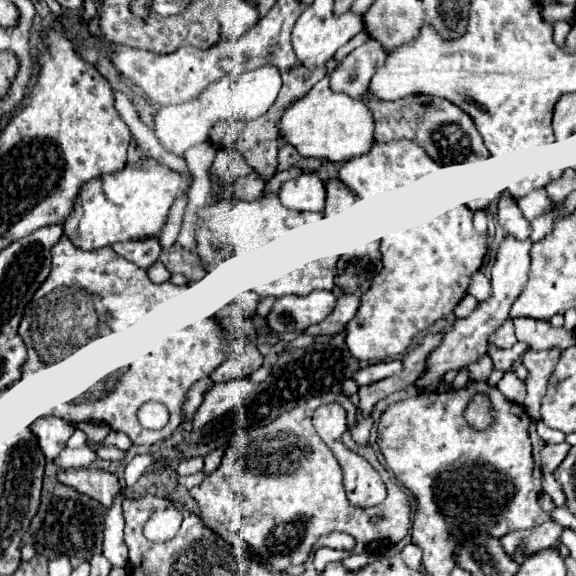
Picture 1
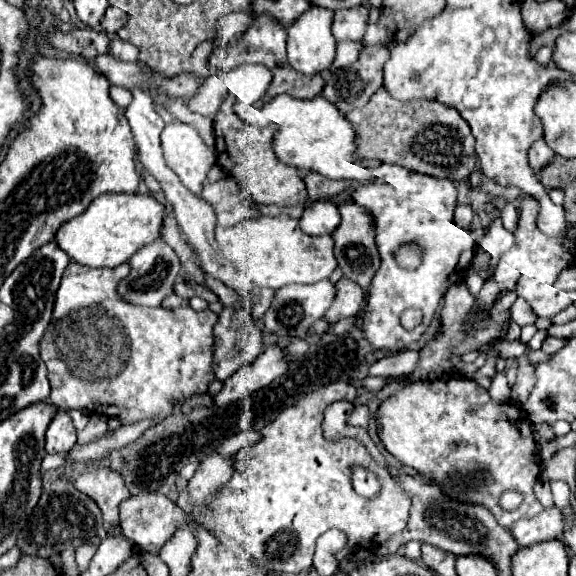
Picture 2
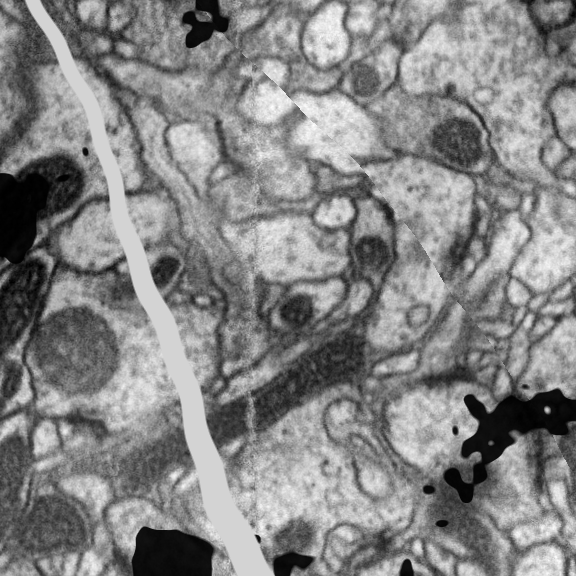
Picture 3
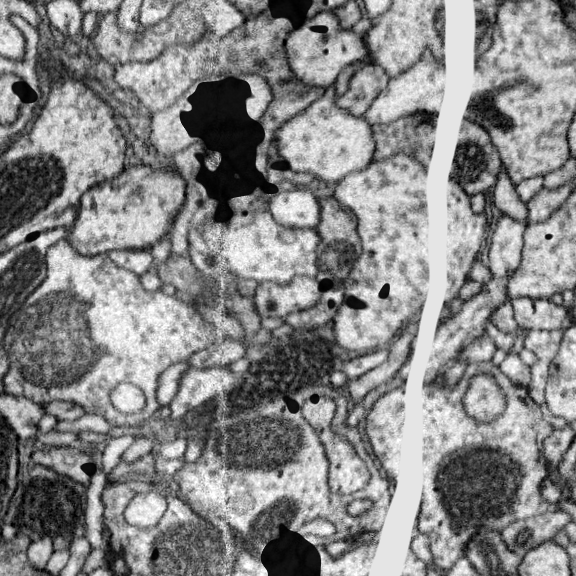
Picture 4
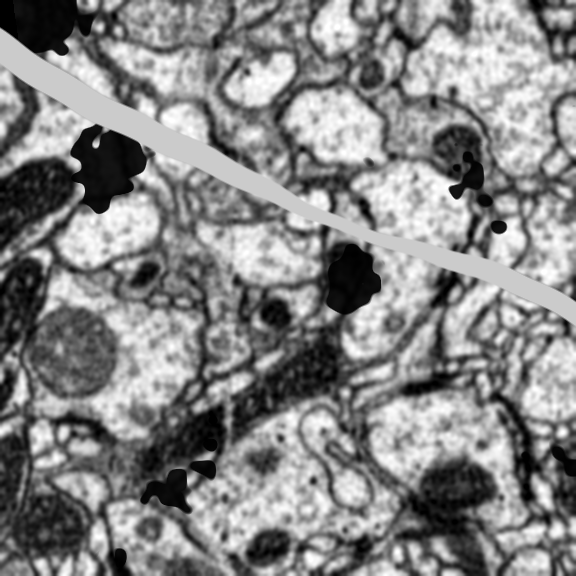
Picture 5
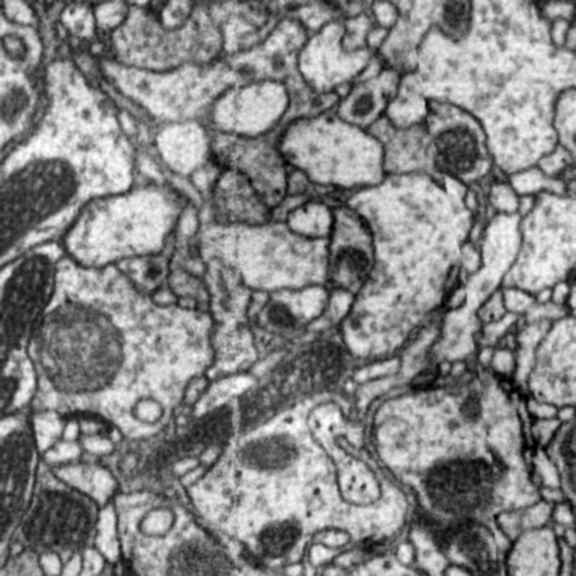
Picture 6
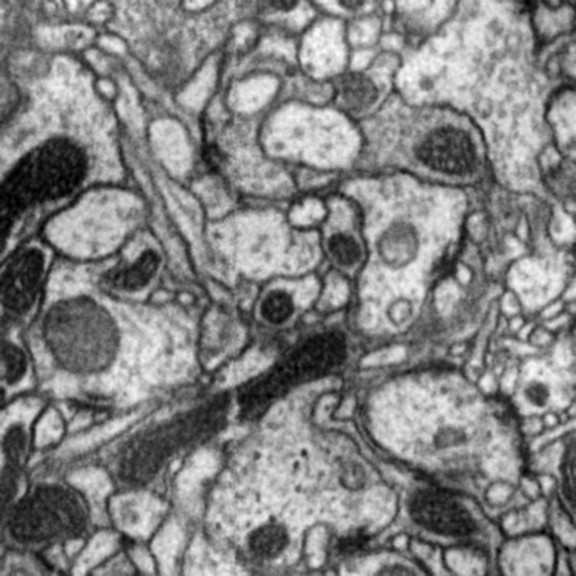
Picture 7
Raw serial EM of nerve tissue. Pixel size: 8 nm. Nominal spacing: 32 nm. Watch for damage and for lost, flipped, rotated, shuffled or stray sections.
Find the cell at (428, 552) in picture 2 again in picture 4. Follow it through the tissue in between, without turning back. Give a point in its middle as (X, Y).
(468, 474)

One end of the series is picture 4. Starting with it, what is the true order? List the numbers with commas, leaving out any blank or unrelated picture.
4, 1, 6, 5, 3, 2, 7

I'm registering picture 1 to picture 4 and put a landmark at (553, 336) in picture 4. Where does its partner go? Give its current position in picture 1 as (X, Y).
(552, 354)

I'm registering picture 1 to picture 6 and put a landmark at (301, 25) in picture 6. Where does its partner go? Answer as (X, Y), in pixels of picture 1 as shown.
(293, 3)

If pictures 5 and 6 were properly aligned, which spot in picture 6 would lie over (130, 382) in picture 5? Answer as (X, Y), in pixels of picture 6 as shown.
(137, 379)

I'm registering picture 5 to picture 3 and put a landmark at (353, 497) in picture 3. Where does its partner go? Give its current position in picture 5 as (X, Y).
(327, 507)

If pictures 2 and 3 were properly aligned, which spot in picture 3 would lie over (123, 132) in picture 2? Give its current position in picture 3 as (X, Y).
(125, 131)

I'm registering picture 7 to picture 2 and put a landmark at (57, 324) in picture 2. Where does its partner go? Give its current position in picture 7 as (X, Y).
(45, 317)

